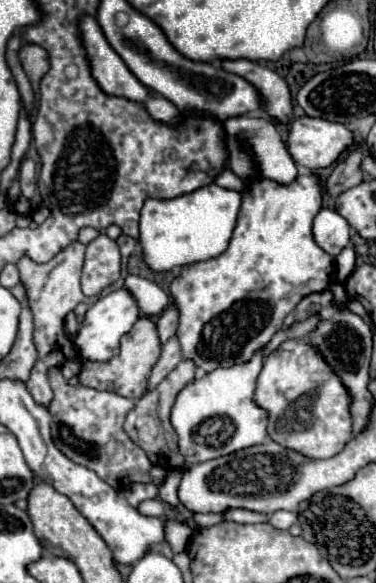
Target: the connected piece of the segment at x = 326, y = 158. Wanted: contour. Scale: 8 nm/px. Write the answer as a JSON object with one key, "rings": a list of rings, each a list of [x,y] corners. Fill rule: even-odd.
{"rings":[[[307,115],[293,117],[289,121],[289,135],[285,139],[287,151],[291,153],[293,161],[301,167],[311,169],[311,171],[321,169],[321,167],[329,167],[337,159],[337,155],[341,155],[341,151],[347,149],[351,143],[353,143],[351,131],[345,125],[335,123],[335,121],[323,121],[317,117],[307,117]]]}

